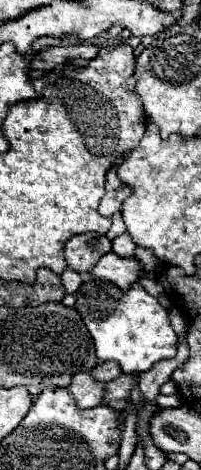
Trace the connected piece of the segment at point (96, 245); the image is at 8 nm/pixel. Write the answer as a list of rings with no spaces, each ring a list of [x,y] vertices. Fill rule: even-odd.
[[[77,234],[65,244],[65,262],[79,274],[89,272],[103,254],[111,252],[111,240],[99,234]]]

